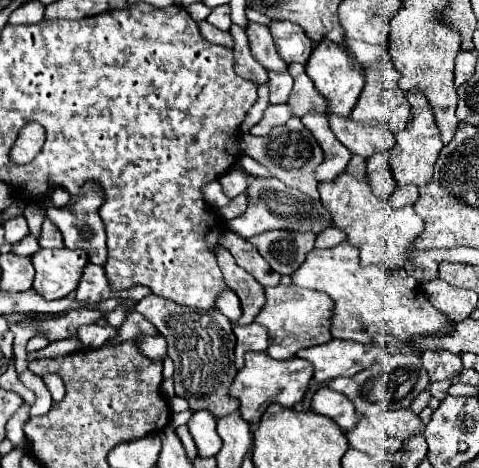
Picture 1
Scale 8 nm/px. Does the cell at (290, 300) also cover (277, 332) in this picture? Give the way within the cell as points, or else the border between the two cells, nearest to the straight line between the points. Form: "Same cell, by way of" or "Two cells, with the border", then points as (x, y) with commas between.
Same cell, by way of (278, 316)

